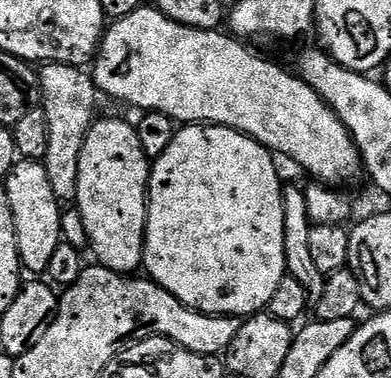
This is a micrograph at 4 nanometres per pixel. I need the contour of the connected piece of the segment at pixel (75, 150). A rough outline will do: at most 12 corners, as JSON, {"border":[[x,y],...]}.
{"border":[[76,65],[37,70],[48,121],[44,164],[59,202],[78,195],[78,163],[100,100]]}

